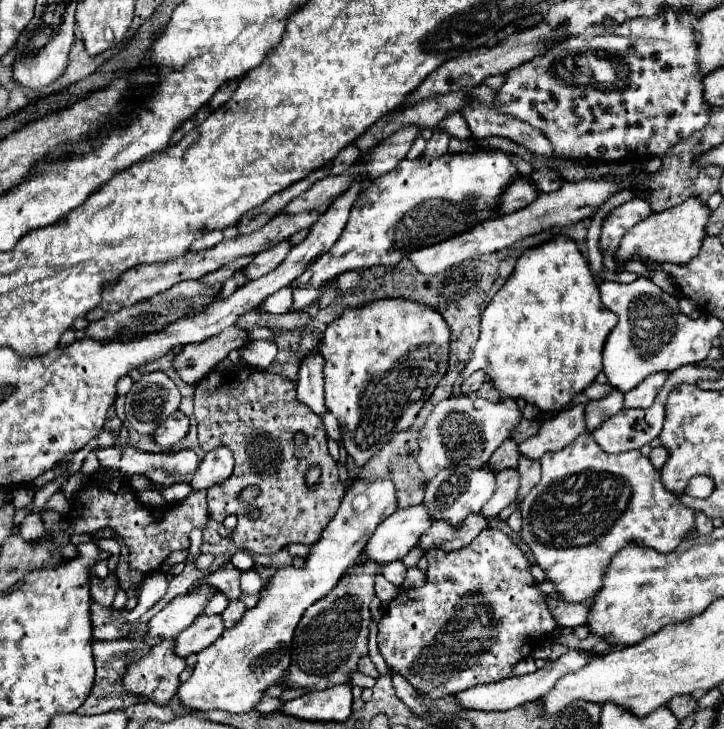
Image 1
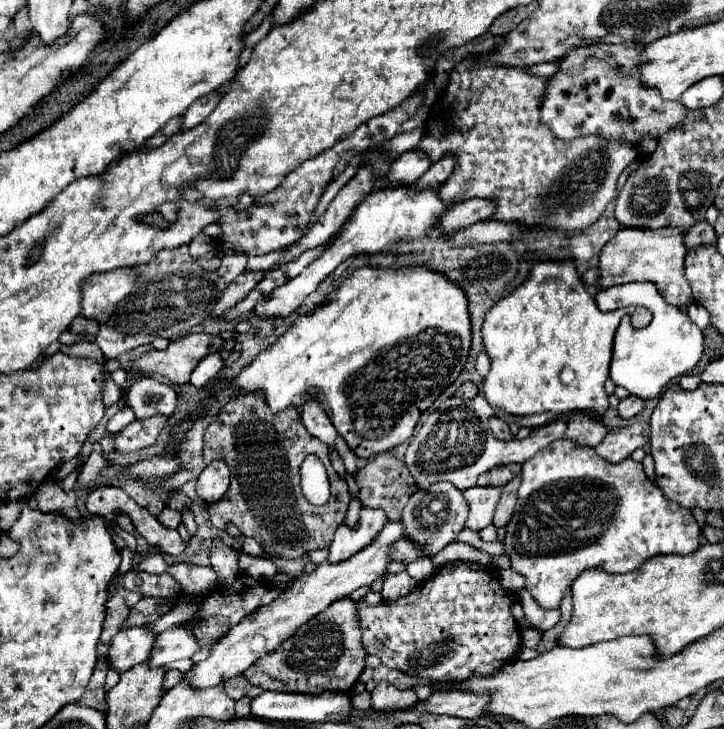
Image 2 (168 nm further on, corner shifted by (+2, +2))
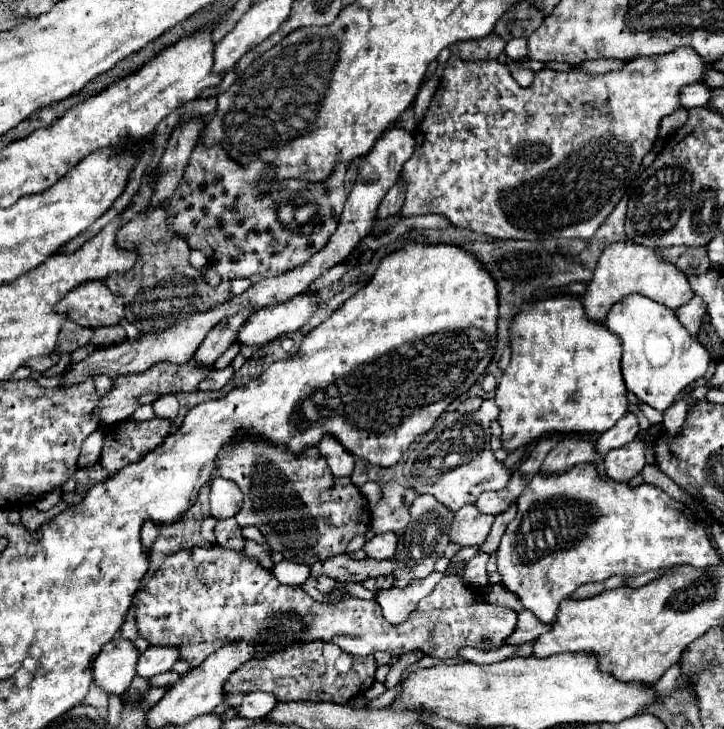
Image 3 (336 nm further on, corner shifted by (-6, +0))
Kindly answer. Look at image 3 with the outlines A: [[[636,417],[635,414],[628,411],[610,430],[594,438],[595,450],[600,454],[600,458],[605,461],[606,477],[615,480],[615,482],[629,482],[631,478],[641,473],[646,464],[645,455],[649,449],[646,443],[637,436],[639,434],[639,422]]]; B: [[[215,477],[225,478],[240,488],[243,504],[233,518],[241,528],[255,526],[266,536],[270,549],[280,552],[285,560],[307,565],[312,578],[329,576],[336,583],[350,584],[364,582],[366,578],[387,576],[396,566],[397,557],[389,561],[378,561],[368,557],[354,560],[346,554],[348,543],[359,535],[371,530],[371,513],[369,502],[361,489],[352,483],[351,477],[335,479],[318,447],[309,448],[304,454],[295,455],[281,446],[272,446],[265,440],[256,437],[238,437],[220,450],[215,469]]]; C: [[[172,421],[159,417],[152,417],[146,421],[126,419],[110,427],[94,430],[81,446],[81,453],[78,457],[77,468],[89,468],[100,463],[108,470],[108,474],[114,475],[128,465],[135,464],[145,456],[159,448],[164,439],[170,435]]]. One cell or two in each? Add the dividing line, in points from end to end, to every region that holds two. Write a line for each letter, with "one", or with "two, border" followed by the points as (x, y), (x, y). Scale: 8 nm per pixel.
A: two, border (637, 438), (632, 439), (621, 447), (611, 449), (605, 455), (605, 460)
B: two, border (345, 553), (314, 561), (308, 566)
C: two, border (104, 428), (102, 431), (103, 443), (99, 454), (99, 462)

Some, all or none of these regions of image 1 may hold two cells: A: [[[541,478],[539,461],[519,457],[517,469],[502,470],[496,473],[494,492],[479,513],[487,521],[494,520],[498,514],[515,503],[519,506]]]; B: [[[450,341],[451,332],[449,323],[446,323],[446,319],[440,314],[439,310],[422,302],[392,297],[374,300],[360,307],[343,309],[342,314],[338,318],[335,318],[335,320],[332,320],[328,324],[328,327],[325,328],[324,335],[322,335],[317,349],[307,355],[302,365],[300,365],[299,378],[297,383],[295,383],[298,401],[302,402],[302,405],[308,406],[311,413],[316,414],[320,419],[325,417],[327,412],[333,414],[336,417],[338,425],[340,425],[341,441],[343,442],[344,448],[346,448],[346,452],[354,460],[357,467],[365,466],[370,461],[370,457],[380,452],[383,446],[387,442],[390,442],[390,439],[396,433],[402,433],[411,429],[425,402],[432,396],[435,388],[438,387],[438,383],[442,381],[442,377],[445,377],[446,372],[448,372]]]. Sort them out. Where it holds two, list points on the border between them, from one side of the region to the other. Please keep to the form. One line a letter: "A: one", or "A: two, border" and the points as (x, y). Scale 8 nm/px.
A: two, border (517, 468), (518, 489), (515, 493), (514, 502)
B: two, border (314, 352), (322, 359), (324, 405), (328, 411)

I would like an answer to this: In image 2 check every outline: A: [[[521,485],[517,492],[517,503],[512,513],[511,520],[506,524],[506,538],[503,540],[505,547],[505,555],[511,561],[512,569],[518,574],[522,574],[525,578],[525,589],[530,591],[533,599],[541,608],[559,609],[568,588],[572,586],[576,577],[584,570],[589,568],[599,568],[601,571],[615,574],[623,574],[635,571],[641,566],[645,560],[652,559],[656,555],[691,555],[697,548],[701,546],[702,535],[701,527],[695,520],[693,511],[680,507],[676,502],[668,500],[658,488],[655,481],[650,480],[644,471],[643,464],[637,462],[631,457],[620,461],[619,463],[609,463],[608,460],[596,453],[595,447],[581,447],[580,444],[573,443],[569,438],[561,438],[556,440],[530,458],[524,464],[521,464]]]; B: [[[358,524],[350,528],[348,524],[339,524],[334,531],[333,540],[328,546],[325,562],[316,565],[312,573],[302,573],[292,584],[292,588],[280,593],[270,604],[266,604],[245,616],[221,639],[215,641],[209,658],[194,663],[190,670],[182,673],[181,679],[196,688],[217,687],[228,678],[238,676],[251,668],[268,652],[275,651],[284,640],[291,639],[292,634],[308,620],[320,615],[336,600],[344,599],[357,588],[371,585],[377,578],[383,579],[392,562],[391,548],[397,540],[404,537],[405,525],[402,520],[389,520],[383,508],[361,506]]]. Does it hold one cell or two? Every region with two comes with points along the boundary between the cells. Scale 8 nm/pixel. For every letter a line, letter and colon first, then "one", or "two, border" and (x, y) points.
A: one
B: two, border (387, 519), (374, 538), (353, 555), (334, 563), (329, 560), (326, 561)

